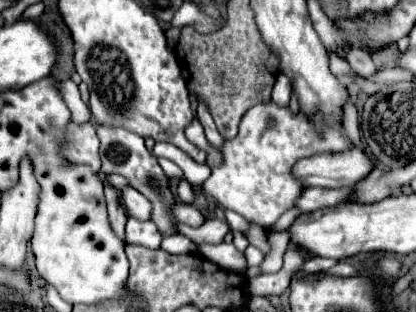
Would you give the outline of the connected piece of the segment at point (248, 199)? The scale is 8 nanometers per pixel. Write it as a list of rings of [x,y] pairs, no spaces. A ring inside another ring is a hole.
[[[273,101],[265,105],[261,103],[243,115],[237,137],[219,147],[223,163],[211,169],[211,177],[203,183],[201,191],[219,201],[225,209],[243,215],[249,223],[271,229],[285,211],[295,207],[303,191],[303,183],[291,175],[293,165],[305,157],[339,153],[349,147],[351,141],[345,137],[341,117],[337,113],[329,117],[313,115],[305,119],[303,113],[293,115],[289,107],[279,107]]]

